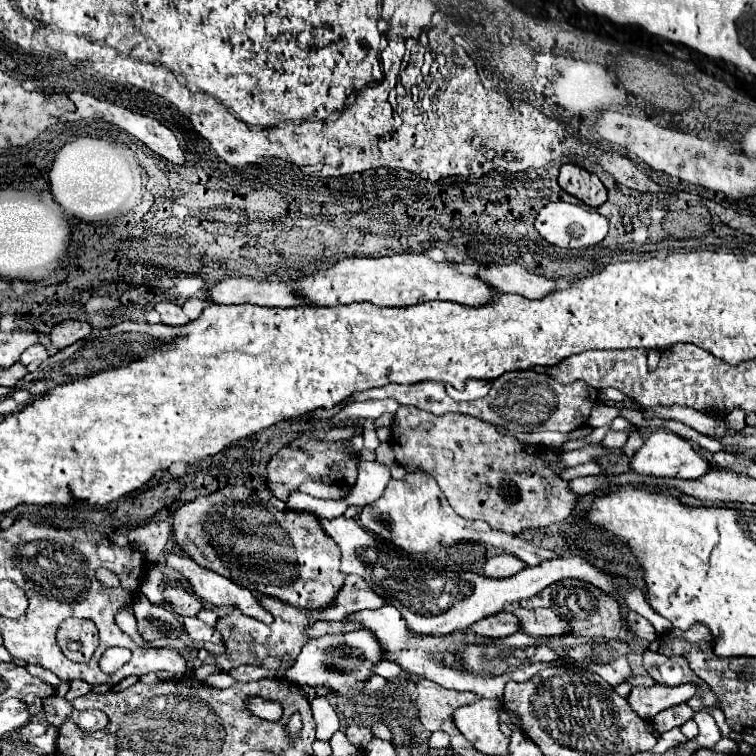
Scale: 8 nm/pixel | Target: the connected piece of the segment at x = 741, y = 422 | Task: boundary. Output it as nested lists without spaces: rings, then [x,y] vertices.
[[[733,408],[727,416],[725,416],[725,422],[729,428],[733,430],[741,430],[745,426],[745,412],[743,408]]]

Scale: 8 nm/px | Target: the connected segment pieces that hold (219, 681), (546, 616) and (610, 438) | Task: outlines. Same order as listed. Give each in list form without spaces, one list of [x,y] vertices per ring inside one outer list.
[[[215,673],[206,679],[206,683],[216,688],[228,688],[236,683],[236,680],[227,673]]]
[[[507,604],[505,612],[511,612],[519,618],[519,630],[529,636],[559,636],[567,634],[567,620],[557,616],[549,608],[539,610],[525,610],[519,604]]]
[[[609,430],[609,432],[605,434],[605,438],[603,438],[601,444],[607,446],[607,448],[623,450],[625,444],[627,444],[627,434],[625,434],[625,432],[613,432],[613,430]]]

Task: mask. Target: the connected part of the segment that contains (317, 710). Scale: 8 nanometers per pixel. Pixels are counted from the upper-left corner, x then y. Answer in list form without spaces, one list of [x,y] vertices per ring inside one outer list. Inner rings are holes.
[[[317,696],[311,702],[311,708],[313,708],[313,718],[317,722],[317,738],[329,740],[339,730],[339,718],[335,708],[327,702],[325,696]]]

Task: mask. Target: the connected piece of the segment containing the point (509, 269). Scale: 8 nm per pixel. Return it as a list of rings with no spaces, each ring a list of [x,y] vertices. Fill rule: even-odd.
[[[495,264],[481,268],[479,280],[489,284],[497,292],[521,294],[525,298],[543,298],[555,290],[555,282],[527,272],[520,264]]]

